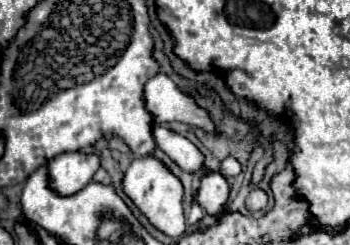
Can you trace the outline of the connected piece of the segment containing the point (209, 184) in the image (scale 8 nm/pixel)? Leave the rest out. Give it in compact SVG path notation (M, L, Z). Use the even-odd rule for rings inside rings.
M227 179L201 181L199 191L197 191L197 203L205 209L205 213L221 215L227 201L227 191L229 191Z

